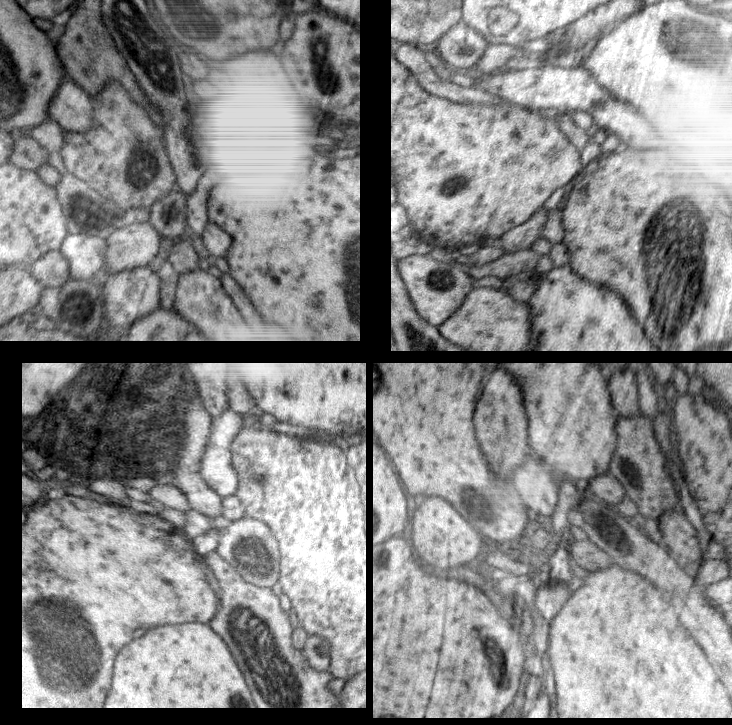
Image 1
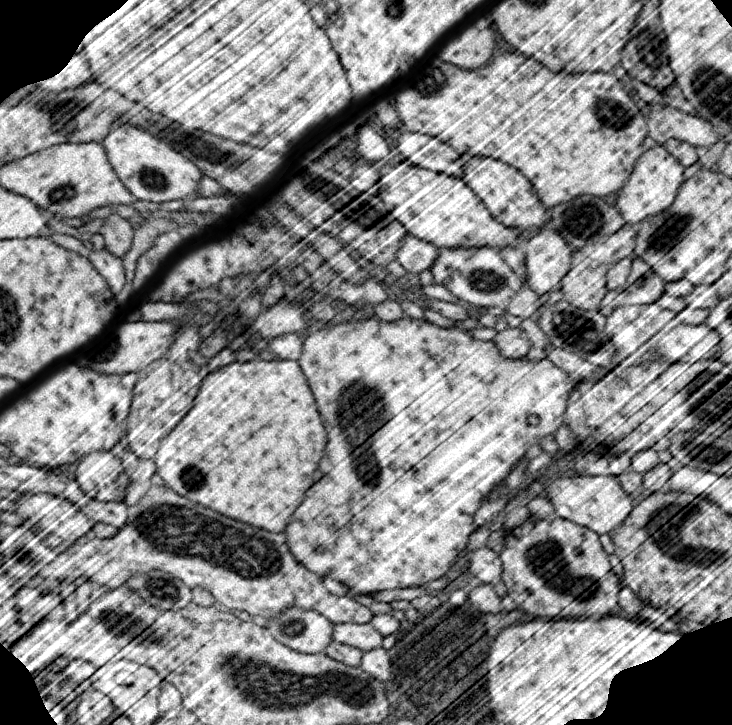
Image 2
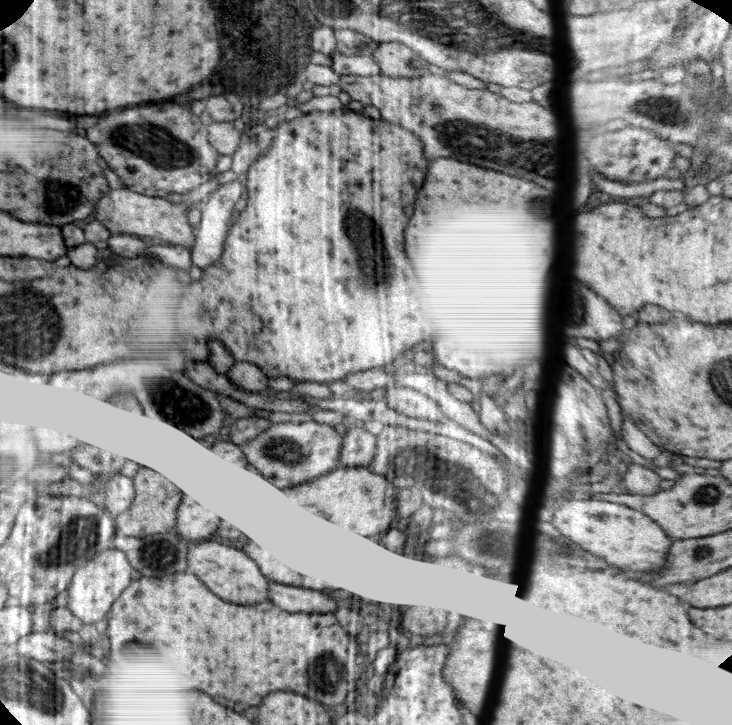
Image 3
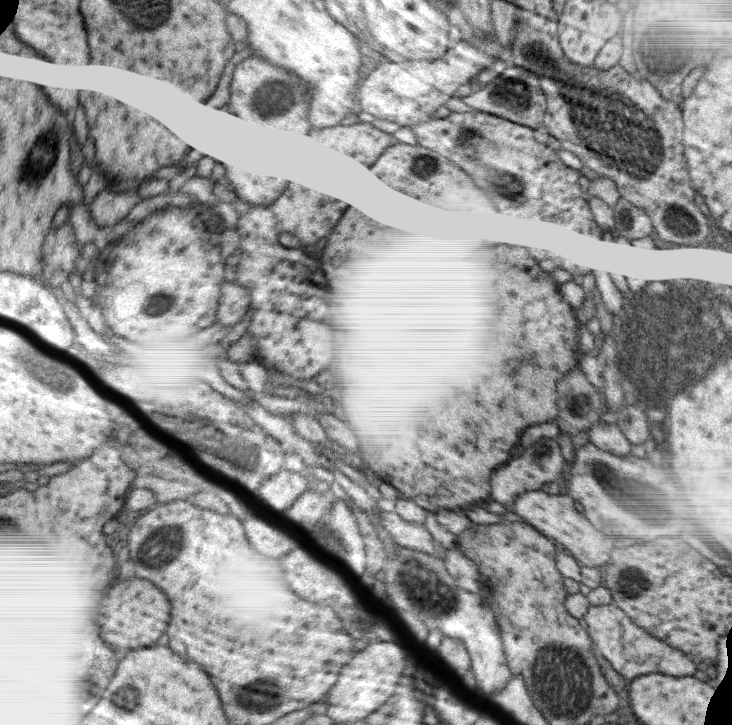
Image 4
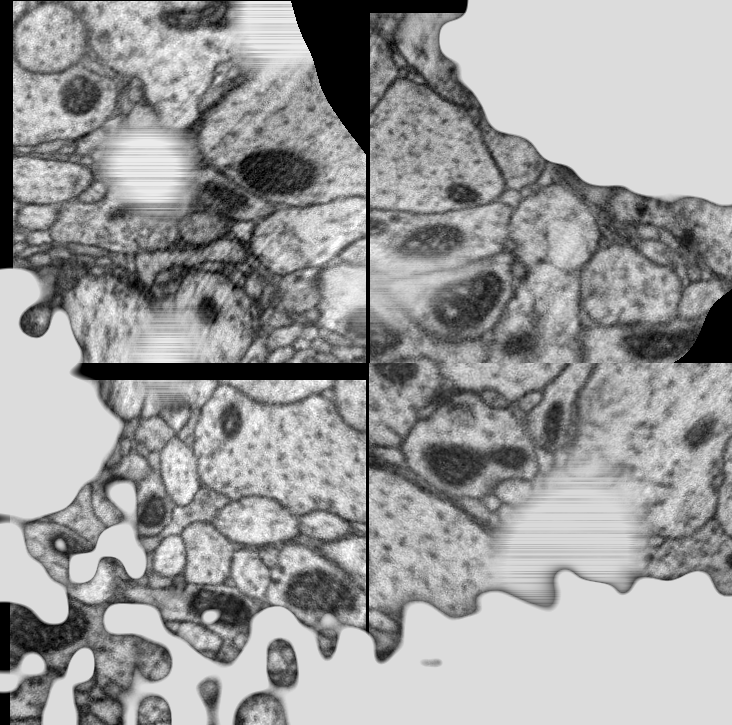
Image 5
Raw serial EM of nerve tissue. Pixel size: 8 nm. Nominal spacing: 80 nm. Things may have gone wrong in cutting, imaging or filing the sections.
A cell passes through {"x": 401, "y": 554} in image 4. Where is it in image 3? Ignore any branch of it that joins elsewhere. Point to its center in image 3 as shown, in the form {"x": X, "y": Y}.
{"x": 168, "y": 399}

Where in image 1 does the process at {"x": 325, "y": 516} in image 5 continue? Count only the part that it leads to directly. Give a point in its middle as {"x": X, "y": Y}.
{"x": 536, "y": 487}

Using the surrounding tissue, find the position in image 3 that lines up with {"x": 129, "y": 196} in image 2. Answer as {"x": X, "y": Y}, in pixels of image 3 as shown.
{"x": 632, "y": 503}

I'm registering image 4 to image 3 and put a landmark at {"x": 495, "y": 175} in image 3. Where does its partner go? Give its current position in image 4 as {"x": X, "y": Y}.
{"x": 468, "y": 182}

